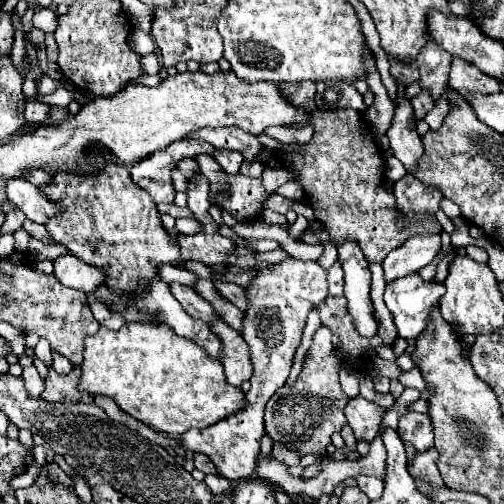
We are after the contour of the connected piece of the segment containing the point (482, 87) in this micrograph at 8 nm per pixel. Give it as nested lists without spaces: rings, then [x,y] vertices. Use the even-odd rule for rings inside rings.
[[[458,56],[452,58],[452,68],[450,68],[450,88],[466,94],[466,92],[484,92],[492,94],[496,90],[502,90],[502,84],[476,68],[474,64],[468,64],[466,60],[460,60]]]

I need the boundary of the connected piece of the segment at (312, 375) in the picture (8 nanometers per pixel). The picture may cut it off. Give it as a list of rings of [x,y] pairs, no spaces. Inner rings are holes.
[[[320,328],[314,334],[312,348],[306,354],[304,368],[296,384],[282,386],[268,400],[264,422],[266,422],[266,432],[272,436],[272,440],[282,440],[286,446],[290,446],[302,456],[326,452],[330,436],[334,432],[340,432],[340,428],[346,422],[344,406],[348,402],[348,396],[340,388],[338,372],[340,372],[340,362],[334,356],[332,332],[328,328]]]

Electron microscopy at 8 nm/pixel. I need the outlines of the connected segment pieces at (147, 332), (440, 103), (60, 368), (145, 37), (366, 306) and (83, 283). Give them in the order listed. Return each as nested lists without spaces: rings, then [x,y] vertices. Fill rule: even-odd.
[[[128,322],[118,332],[110,332],[102,326],[96,336],[86,338],[84,362],[80,368],[82,376],[78,386],[84,392],[110,396],[124,412],[158,432],[166,432],[172,438],[178,438],[180,434],[184,434],[184,430],[190,428],[208,428],[218,420],[240,412],[246,404],[244,390],[226,382],[222,364],[216,358],[210,358],[206,350],[196,346],[192,340],[172,334],[168,326]]]
[[[442,96],[442,98],[438,98],[436,100],[436,106],[426,114],[426,122],[428,122],[428,126],[430,126],[430,130],[438,130],[440,126],[442,126],[442,122],[444,122],[444,118],[446,118],[446,114],[450,112],[450,108],[448,108],[448,102],[446,102],[446,98]]]
[[[52,352],[52,368],[56,370],[56,372],[60,372],[60,374],[68,374],[72,368],[74,368],[74,364],[68,360],[68,358],[64,358],[60,352]]]
[[[140,30],[130,32],[130,46],[140,56],[148,56],[148,54],[152,54],[156,50],[156,46],[152,42],[152,36],[148,32],[140,32]]]
[[[354,240],[342,242],[338,246],[338,258],[344,262],[344,296],[356,322],[356,330],[364,336],[376,334],[378,326],[370,302],[370,270],[362,248]]]
[[[74,254],[54,260],[54,276],[64,286],[72,286],[82,292],[92,292],[100,282],[104,282],[104,274],[100,274],[100,270],[78,260]]]

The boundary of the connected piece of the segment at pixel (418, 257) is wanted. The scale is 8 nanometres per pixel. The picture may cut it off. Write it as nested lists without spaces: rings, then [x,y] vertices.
[[[440,232],[412,236],[400,248],[392,250],[382,262],[386,282],[392,282],[392,278],[400,278],[404,274],[418,272],[420,268],[430,264],[440,250],[440,236]]]

